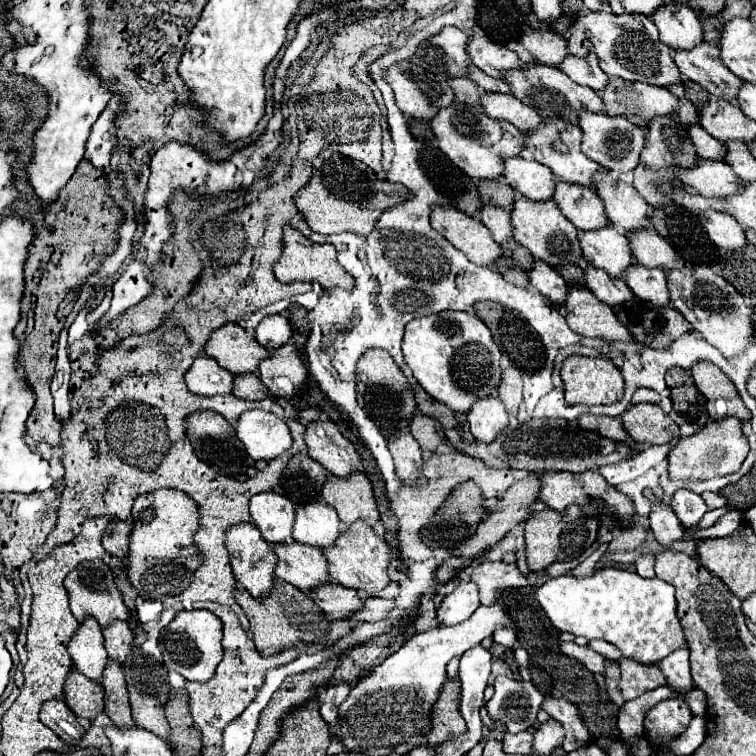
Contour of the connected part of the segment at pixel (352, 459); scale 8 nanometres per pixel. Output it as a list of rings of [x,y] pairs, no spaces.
[[[330,420],[310,422],[304,430],[304,442],[310,458],[320,462],[330,474],[350,476],[352,470],[360,468],[360,456],[356,448]]]

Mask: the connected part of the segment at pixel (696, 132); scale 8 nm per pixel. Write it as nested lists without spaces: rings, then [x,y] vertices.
[[[698,124],[688,126],[688,136],[700,158],[722,160],[722,144],[718,140],[714,140],[702,126],[698,126]]]

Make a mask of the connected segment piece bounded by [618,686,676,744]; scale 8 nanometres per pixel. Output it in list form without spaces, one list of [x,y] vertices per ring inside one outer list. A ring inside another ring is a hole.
[[[658,686],[656,690],[644,692],[642,696],[628,700],[618,714],[618,730],[620,730],[620,738],[626,744],[632,744],[634,740],[638,740],[644,734],[644,726],[642,726],[642,718],[646,714],[646,710],[654,704],[658,704],[664,698],[670,698],[672,694],[676,694],[674,690],[670,690],[668,686]]]

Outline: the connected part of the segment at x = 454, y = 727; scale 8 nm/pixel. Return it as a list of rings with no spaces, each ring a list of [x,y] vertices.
[[[446,678],[446,682],[442,684],[442,692],[430,712],[432,720],[432,730],[428,732],[430,746],[436,746],[442,740],[448,740],[450,736],[460,736],[466,730],[462,714],[458,712],[458,704],[460,704],[460,680]]]

